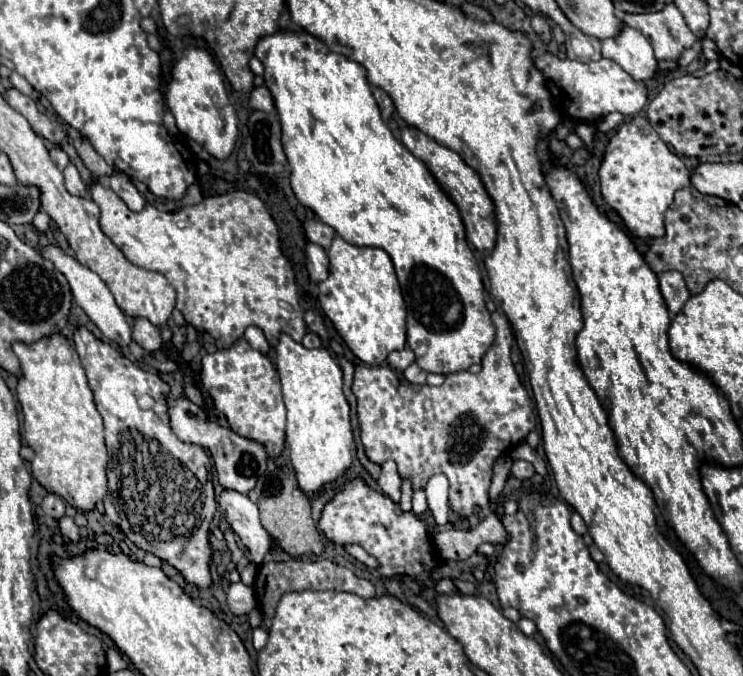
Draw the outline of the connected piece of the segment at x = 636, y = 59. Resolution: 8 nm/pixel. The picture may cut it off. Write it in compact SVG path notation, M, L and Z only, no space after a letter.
M625 24L619 36L603 40L603 58L615 60L637 82L651 78L657 70L657 60L647 38Z

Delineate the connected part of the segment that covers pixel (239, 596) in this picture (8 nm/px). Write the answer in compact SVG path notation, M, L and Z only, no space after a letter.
M237 582L237 584L231 584L227 590L227 606L235 616L245 616L253 608L257 608L257 596L249 586L245 586L243 582Z

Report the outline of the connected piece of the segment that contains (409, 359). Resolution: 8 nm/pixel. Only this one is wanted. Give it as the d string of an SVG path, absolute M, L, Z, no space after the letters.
M403 348L403 350L391 352L387 360L389 360L389 366L391 366L393 370L405 370L409 364L415 362L415 354L411 352L411 348Z

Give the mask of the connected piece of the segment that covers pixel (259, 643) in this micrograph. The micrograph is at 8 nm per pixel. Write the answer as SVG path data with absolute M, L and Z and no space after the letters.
M257 627L253 629L252 644L257 651L260 651L266 646L267 640L268 632L265 629L263 629L262 627Z

